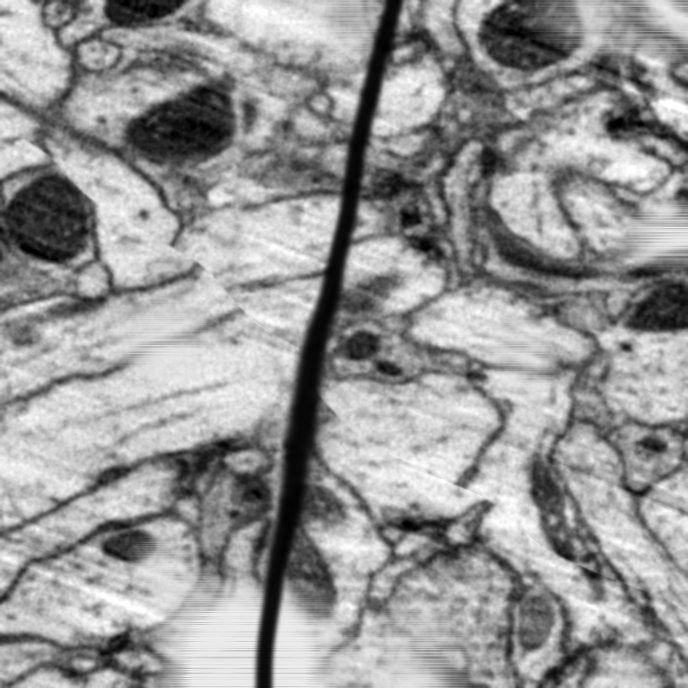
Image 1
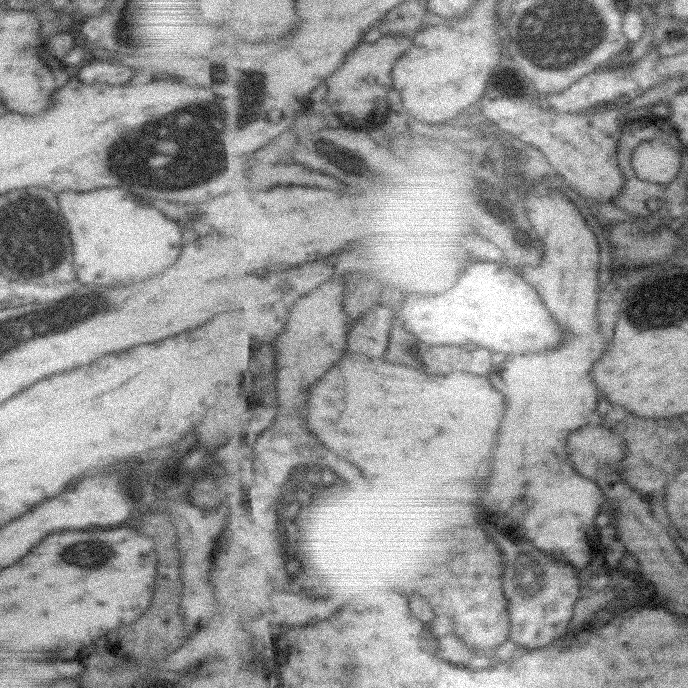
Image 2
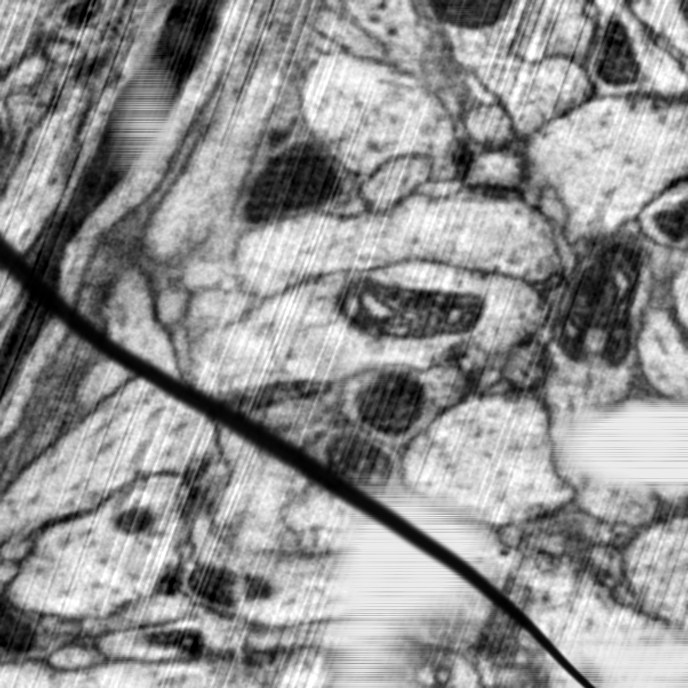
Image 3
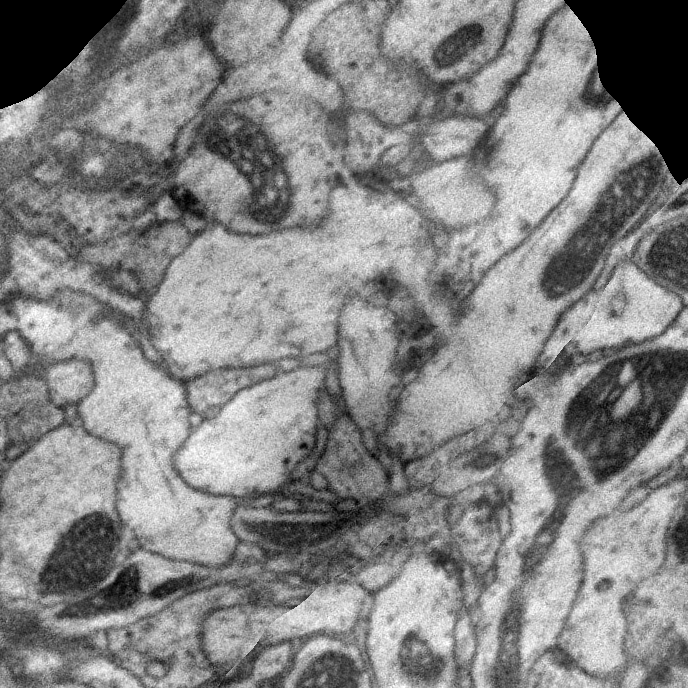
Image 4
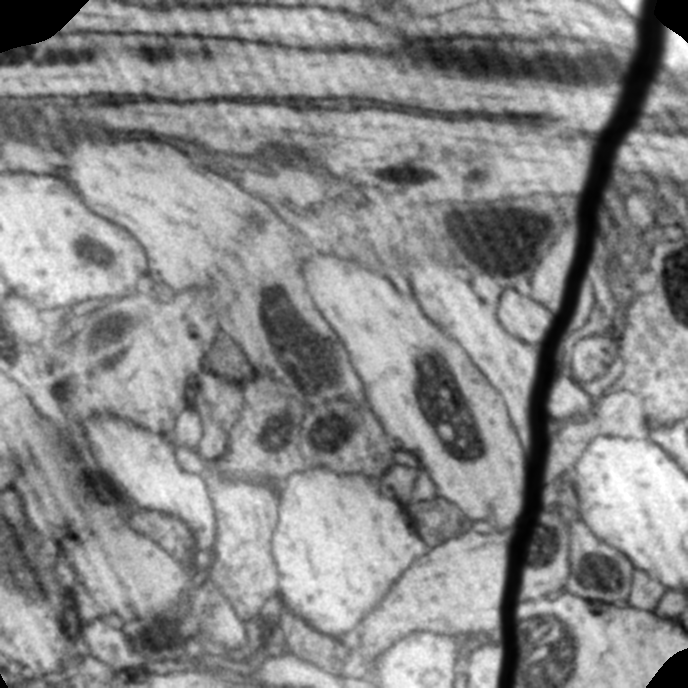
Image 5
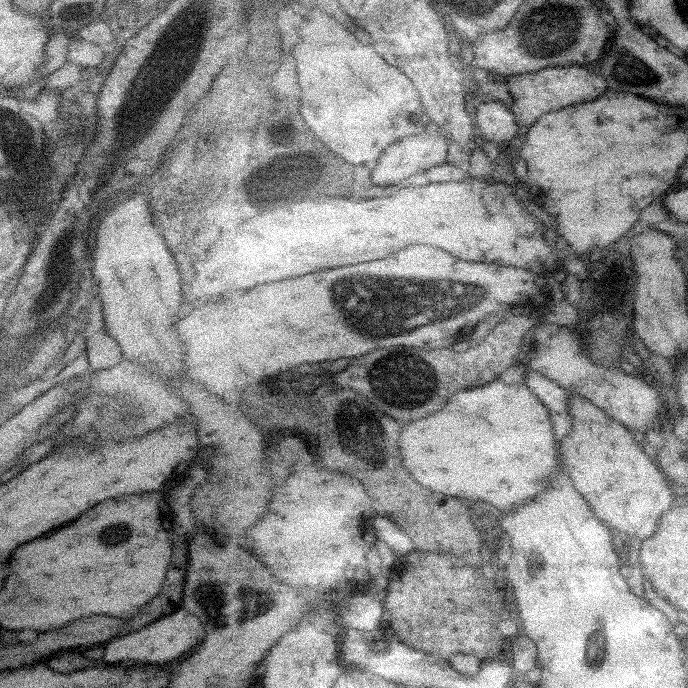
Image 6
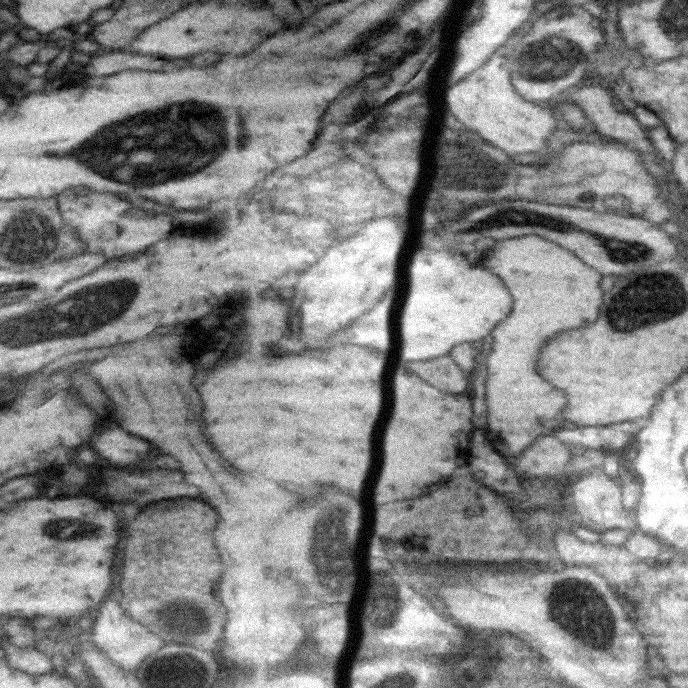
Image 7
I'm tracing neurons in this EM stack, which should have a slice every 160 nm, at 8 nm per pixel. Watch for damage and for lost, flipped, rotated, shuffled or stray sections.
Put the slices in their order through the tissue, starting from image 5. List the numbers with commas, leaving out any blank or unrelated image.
5, 3, 6, 1, 2, 4, 7

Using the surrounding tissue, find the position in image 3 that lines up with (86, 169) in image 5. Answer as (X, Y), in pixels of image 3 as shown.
(70, 487)

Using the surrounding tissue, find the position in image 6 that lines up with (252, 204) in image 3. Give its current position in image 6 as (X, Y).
(258, 196)

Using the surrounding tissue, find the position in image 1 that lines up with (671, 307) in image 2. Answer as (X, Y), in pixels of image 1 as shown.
(651, 315)

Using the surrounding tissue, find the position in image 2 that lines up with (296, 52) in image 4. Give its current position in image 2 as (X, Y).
(209, 637)

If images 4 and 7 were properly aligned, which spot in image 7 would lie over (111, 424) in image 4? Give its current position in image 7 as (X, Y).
(556, 398)

